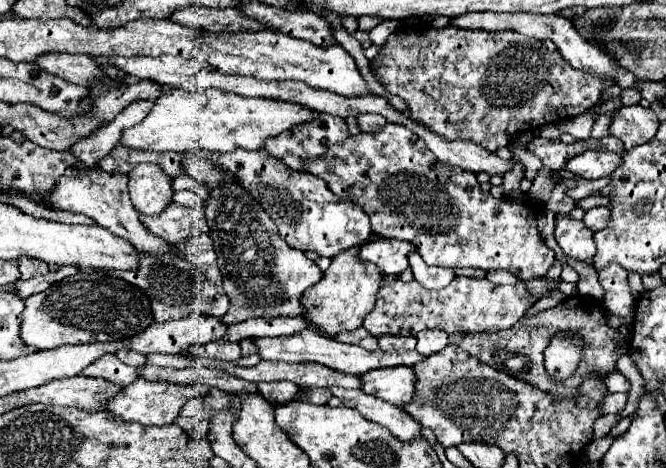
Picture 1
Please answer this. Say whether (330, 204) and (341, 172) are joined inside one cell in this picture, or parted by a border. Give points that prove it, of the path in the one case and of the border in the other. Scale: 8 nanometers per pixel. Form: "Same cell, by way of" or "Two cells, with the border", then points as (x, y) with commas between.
Two cells, with the border (312, 173), (319, 176), (319, 179), (323, 179), (327, 187), (330, 187), (330, 190), (335, 195), (351, 200), (359, 205)

